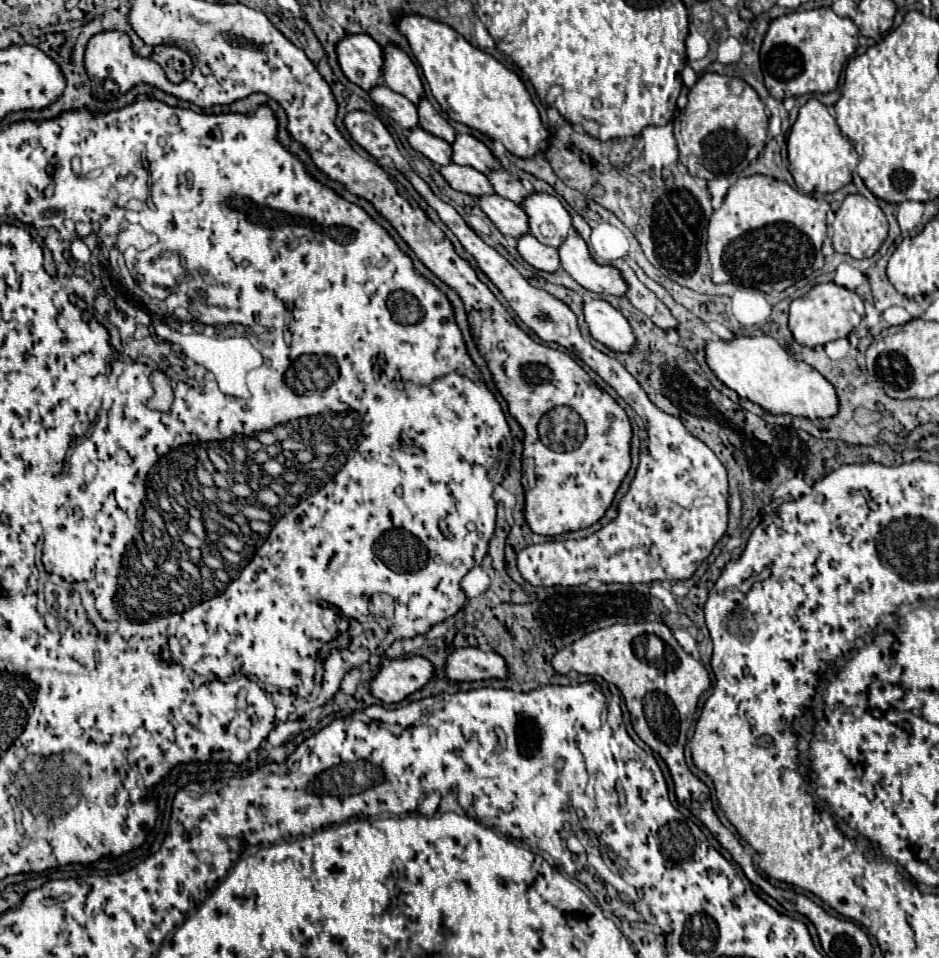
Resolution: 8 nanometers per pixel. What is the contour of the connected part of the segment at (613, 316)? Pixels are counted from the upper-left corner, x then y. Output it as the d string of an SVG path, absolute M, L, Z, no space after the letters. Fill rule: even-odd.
M586 301L584 317L590 335L608 349L616 353L632 353L636 349L638 341L630 329L630 323L608 301Z

